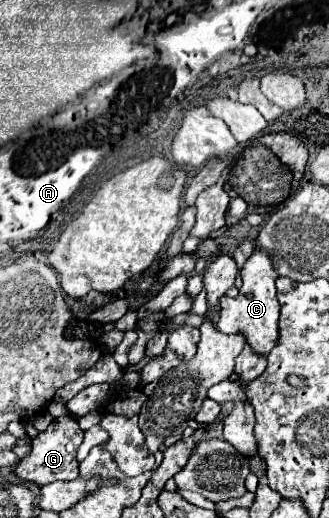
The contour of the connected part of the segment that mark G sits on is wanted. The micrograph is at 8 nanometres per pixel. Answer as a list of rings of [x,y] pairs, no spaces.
[[[70,415],[66,417],[58,417],[54,419],[46,431],[38,433],[38,437],[34,437],[32,441],[32,453],[28,457],[24,457],[18,467],[16,467],[16,475],[22,481],[32,481],[38,483],[40,487],[52,481],[72,481],[78,477],[78,461],[76,461],[76,451],[82,443],[84,431],[80,429],[78,421]]]

